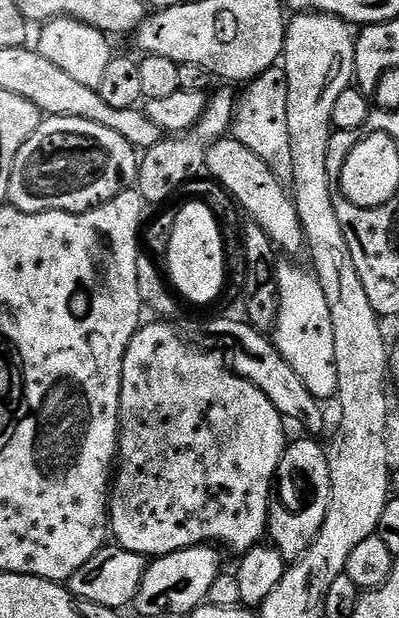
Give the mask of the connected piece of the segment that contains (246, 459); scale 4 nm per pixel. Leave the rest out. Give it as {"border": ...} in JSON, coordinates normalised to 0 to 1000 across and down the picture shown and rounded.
{"border":[[[391,519],[401,523],[363,521],[336,539],[336,545],[326,552],[326,558],[316,565],[316,578],[306,591],[306,629],[301,631],[301,709],[296,712],[296,761],[286,769],[286,780],[276,788],[276,806],[271,811],[271,838],[276,841],[276,866],[283,874],[306,888],[316,888],[326,895],[346,895],[363,901],[398,901],[424,898],[439,892],[454,892],[469,885],[499,885],[504,882],[554,882],[551,879],[571,879],[571,885],[594,895],[609,895],[629,890],[654,877],[652,871],[672,866],[672,816],[682,812],[682,791],[692,778],[692,761],[712,738],[712,725],[717,722],[717,709],[712,710],[712,689],[717,680],[709,672],[697,668],[697,662],[687,662],[687,655],[677,649],[677,642],[667,642],[667,636],[657,636],[657,629],[639,626],[627,617],[617,617],[607,608],[591,605],[569,586],[551,583],[549,573],[534,571],[519,565],[504,565],[484,558],[469,547],[456,545],[431,529],[419,529],[419,521]]]}

